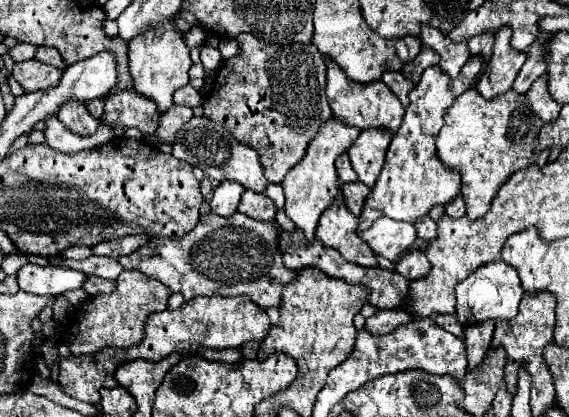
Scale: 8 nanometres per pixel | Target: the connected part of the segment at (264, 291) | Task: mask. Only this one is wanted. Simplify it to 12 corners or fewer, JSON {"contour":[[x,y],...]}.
{"contour":[[206,214],[152,238],[126,270],[186,300],[246,294],[280,306],[296,272],[276,222]]}

